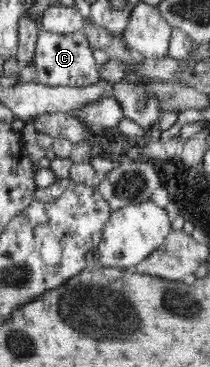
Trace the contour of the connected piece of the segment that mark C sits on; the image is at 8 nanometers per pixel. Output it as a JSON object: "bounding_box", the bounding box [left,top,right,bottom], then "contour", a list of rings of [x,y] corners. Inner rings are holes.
{"bounding_box":[34,29,100,87],"contour":[[[41,29],[38,33],[36,57],[34,58],[37,67],[35,82],[53,87],[93,85],[100,78],[99,67],[93,55],[94,51],[82,30],[72,34],[60,34]]]}

